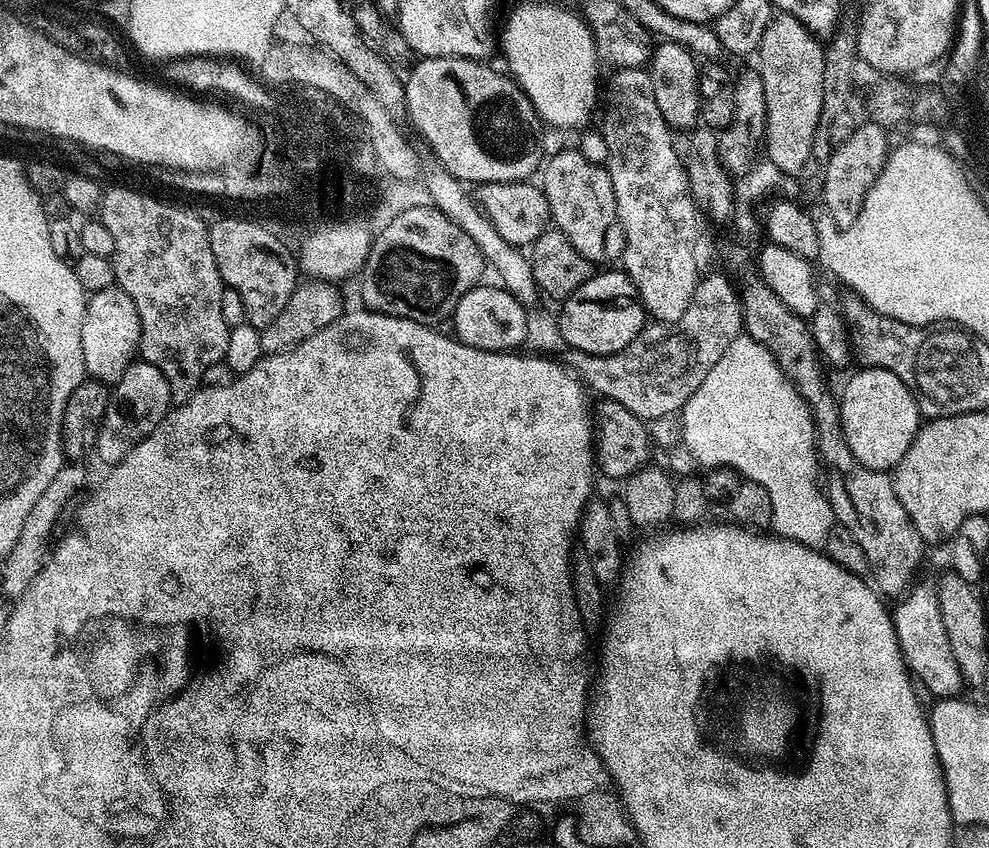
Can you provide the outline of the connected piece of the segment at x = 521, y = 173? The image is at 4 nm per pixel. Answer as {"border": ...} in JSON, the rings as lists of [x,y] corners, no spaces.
{"border":[[[425,56],[415,62],[417,64],[408,72],[408,80],[406,76],[403,81],[404,112],[412,119],[417,134],[436,155],[435,163],[454,174],[454,178],[472,186],[527,181],[531,172],[541,167],[540,140],[536,137],[538,117],[511,75],[495,72],[487,68],[487,63],[461,56]]]}

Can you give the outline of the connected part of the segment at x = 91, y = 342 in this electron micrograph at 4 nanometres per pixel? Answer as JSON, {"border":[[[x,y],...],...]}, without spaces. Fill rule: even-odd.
{"border":[[[115,286],[91,293],[87,297],[82,318],[82,358],[85,373],[101,384],[114,386],[137,359],[139,346],[138,310],[134,310],[130,294]]]}

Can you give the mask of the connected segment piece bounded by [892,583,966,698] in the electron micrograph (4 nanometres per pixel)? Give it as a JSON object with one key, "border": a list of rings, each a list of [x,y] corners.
{"border":[[[917,583],[899,601],[900,604],[892,612],[892,621],[898,634],[900,649],[909,673],[915,679],[926,682],[926,690],[930,690],[936,698],[956,698],[966,688],[964,675],[955,661],[950,641],[946,636],[945,623],[942,622],[942,610],[939,609],[937,589]]]}

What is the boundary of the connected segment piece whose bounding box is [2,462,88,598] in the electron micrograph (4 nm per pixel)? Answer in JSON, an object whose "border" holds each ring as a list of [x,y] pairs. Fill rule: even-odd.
{"border":[[[68,462],[58,470],[58,474],[54,474],[50,486],[46,486],[46,490],[38,497],[38,502],[34,502],[34,510],[26,514],[26,522],[22,524],[22,534],[18,542],[10,549],[7,556],[3,557],[4,592],[12,596],[11,598],[20,597],[32,584],[32,577],[44,567],[44,561],[50,555],[48,539],[51,538],[52,531],[55,530],[56,523],[64,512],[64,507],[83,490],[84,483],[88,480],[88,472],[82,465],[83,463],[80,462]]]}

